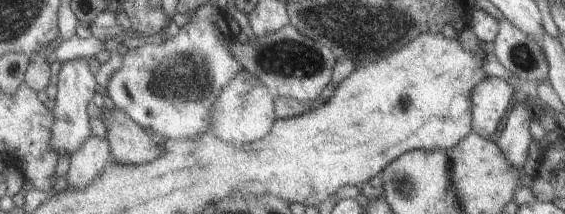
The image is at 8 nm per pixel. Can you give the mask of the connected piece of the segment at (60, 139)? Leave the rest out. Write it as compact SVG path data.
M77 58L62 64L59 74L57 105L55 106L55 126L53 127L53 145L64 154L76 154L85 142L93 135L90 112L90 102L99 101L98 78L93 69L91 58Z

